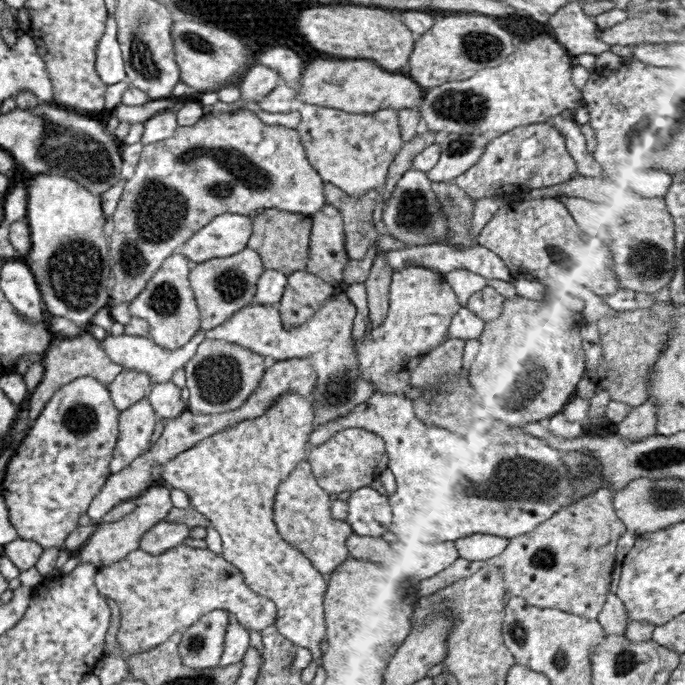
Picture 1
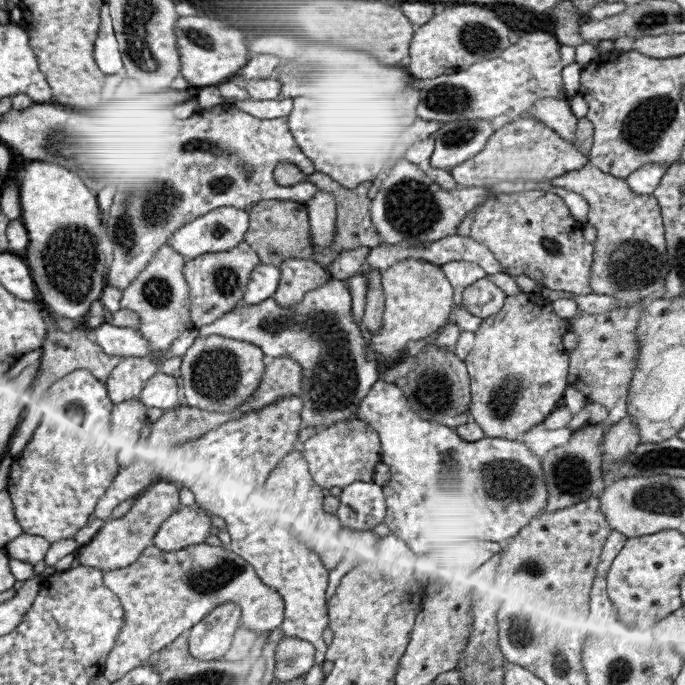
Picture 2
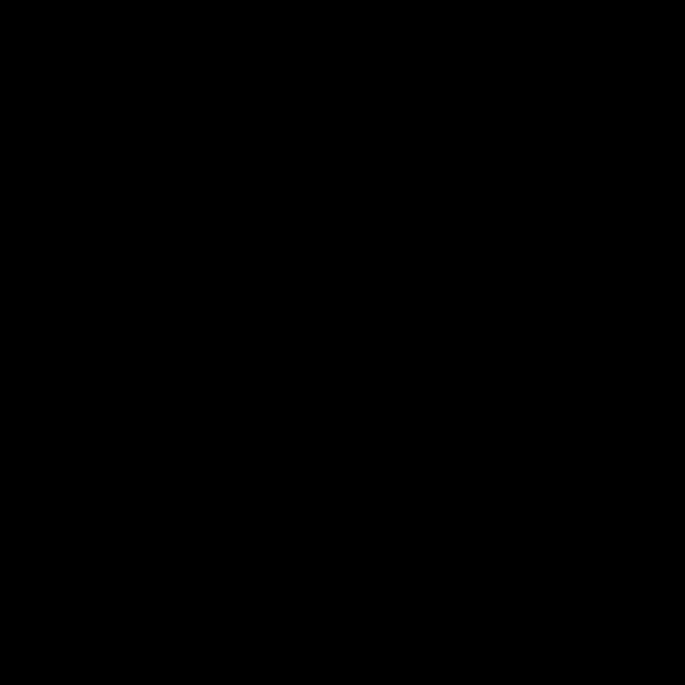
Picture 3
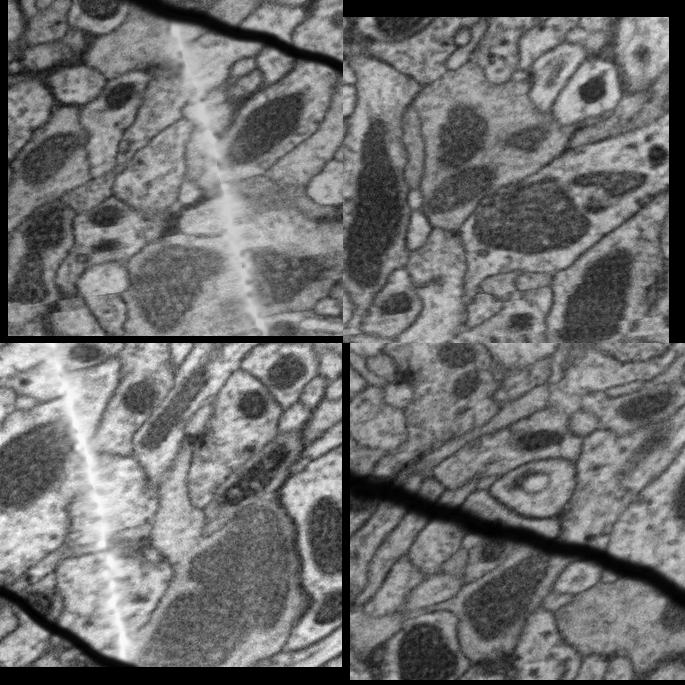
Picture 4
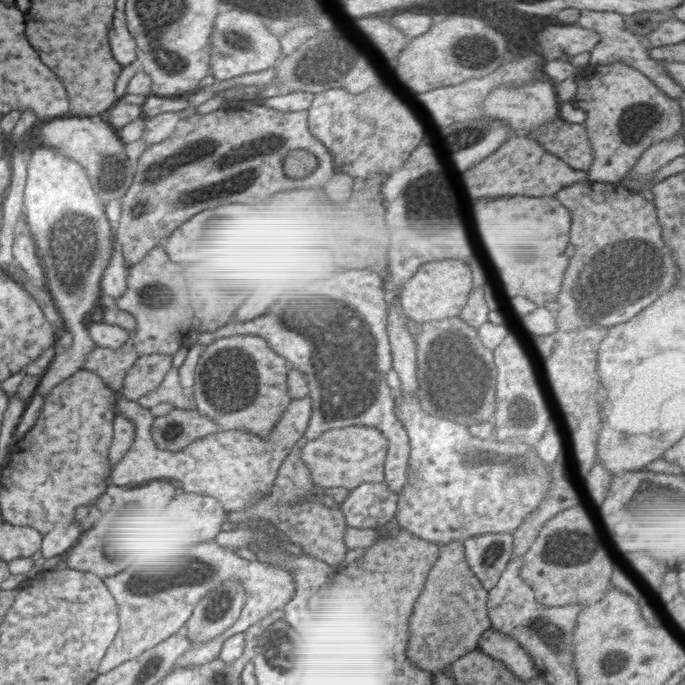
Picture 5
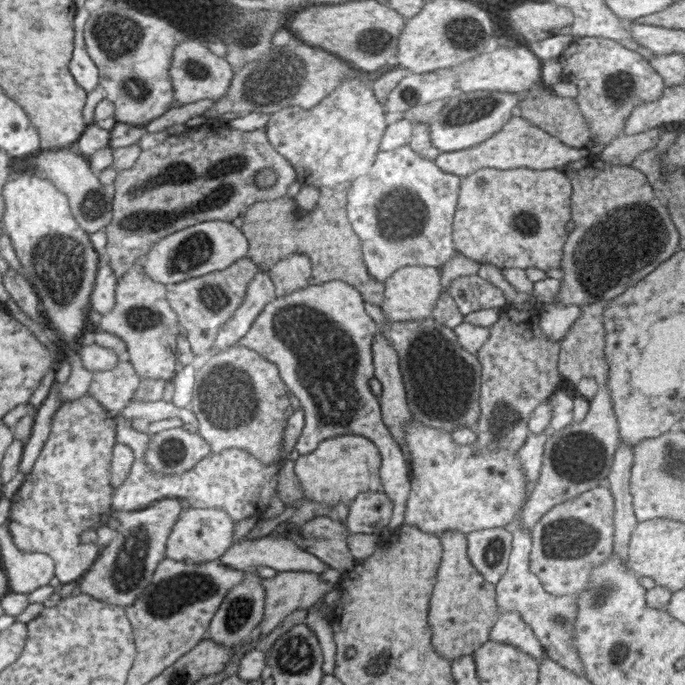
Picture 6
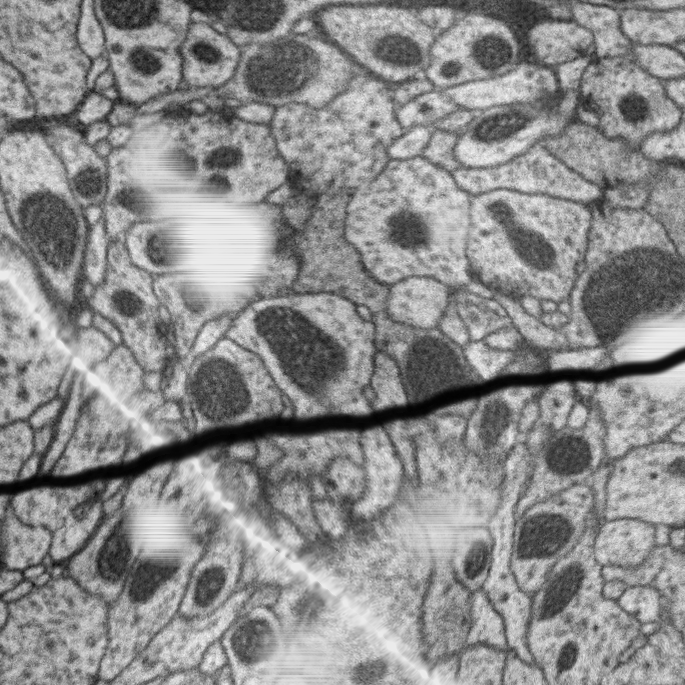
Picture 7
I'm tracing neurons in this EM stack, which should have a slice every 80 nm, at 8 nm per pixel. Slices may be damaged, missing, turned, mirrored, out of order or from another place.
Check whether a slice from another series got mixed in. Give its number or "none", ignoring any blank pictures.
4

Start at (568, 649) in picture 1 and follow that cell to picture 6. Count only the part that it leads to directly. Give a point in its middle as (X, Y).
(551, 619)

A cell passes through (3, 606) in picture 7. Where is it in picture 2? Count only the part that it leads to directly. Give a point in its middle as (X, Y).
(2, 618)

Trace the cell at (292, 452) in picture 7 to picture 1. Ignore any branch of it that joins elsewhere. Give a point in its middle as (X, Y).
(348, 462)

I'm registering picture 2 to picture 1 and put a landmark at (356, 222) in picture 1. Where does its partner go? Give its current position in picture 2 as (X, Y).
(353, 214)

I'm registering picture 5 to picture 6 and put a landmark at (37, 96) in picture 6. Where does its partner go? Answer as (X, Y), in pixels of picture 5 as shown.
(68, 65)

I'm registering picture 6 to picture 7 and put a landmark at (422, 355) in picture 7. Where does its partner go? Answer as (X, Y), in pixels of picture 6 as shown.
(414, 343)

